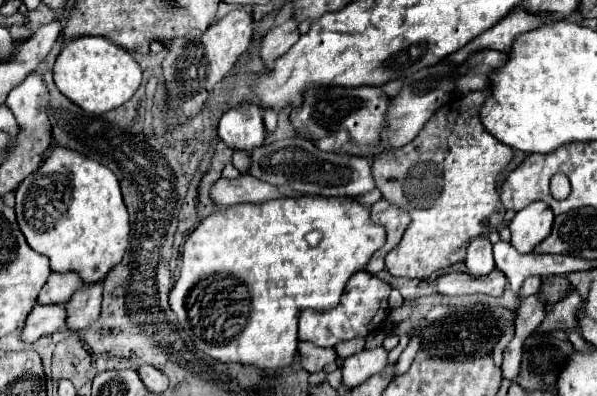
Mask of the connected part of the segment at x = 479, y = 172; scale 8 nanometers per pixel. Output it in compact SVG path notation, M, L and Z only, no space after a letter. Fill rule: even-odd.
M475 91L461 99L453 99L439 107L439 111L423 125L419 135L405 147L395 151L379 153L373 163L373 179L379 191L385 195L405 195L405 207L411 215L411 225L407 227L401 243L385 255L385 269L395 277L419 277L427 279L437 269L447 269L453 263L465 259L467 243L483 235L487 229L501 225L505 207L497 195L495 177L511 161L513 149L495 139L479 119L479 107L489 97L489 91Z

